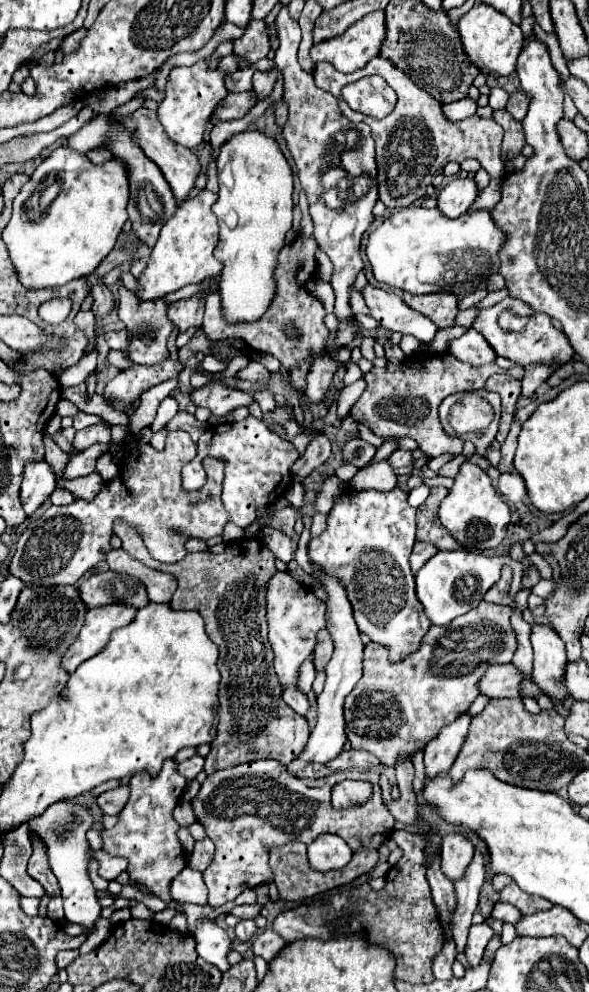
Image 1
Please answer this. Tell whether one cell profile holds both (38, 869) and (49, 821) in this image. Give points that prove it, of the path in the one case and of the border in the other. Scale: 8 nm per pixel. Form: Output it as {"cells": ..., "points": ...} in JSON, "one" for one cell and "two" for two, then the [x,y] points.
{"cells":"two","points":[[31,833],[35,832],[38,836],[41,836],[47,844],[49,865],[59,882],[62,891],[61,896]]}

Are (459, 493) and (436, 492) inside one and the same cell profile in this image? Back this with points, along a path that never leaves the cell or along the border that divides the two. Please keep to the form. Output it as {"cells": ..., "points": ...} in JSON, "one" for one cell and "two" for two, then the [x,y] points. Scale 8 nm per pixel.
{"cells":"two","points":[[448,490],[448,495],[443,499],[438,510],[439,521],[463,547]]}

